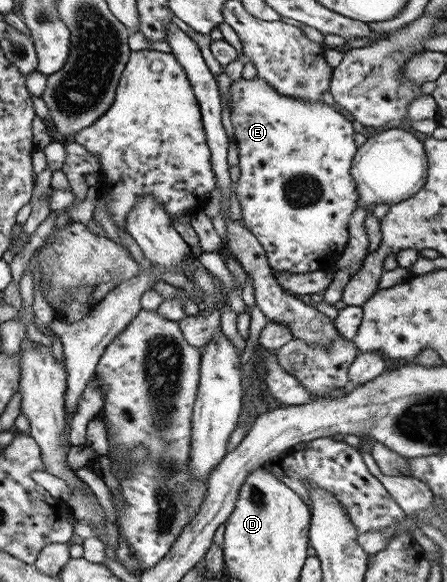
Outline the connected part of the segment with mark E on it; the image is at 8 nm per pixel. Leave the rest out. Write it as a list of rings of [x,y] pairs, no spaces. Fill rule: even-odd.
[[[257,76],[249,80],[240,78],[232,81],[228,89],[228,95],[229,117],[232,128],[234,128],[233,141],[238,148],[238,167],[240,169],[238,182],[236,183],[236,201],[240,205],[240,215],[242,215],[242,221],[244,221],[243,226],[258,240],[264,250],[268,265],[276,274],[306,274],[316,270],[328,270],[332,264],[335,264],[336,259],[347,244],[348,219],[356,209],[356,199],[358,199],[356,184],[349,172],[352,158],[357,149],[357,146],[353,143],[355,132],[352,129],[351,121],[345,118],[340,111],[338,112],[334,107],[330,107],[323,102],[306,103],[306,101],[300,101],[300,99],[294,99],[294,97],[278,95],[270,85],[266,85]]]

